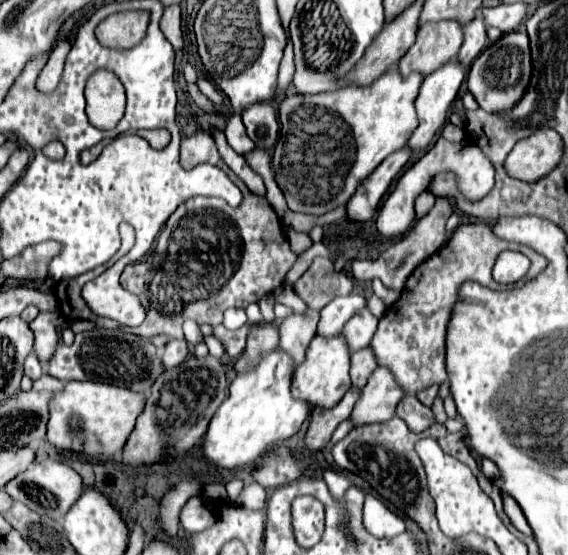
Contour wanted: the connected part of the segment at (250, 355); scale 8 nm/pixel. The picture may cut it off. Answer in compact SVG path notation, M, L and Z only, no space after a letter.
M258 322L250 328L248 334L248 344L246 350L242 352L240 360L234 364L236 372L246 370L248 366L252 366L252 362L256 362L256 358L264 352L264 350L274 350L278 346L280 334L278 334L278 324L276 322Z

